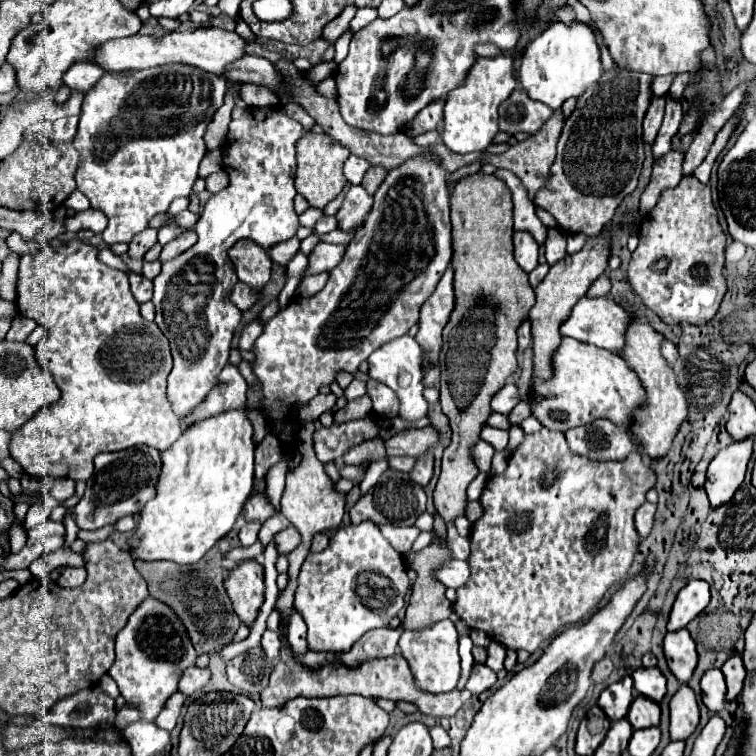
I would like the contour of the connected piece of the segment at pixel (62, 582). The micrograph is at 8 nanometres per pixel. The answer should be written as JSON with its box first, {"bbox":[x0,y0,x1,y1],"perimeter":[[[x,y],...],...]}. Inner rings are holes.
{"bbox":[59,568,87,588],"perimeter":[[[63,568],[61,576],[59,576],[59,586],[77,588],[85,582],[85,578],[87,578],[85,568]]]}

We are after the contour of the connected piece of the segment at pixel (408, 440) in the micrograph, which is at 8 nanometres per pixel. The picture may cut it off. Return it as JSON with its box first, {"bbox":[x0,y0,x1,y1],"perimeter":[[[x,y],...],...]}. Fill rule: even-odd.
{"bbox":[385,426,437,456],"perimeter":[[[427,426],[421,430],[405,430],[391,436],[385,440],[385,452],[387,456],[419,456],[433,444],[437,444],[437,432],[435,428]]]}

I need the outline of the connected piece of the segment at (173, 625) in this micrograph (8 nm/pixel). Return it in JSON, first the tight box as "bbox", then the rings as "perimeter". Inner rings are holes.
{"bbox":[109,596,197,722],"perimeter":[[[149,596],[129,616],[129,622],[121,634],[117,634],[115,662],[109,668],[109,676],[117,682],[121,696],[139,706],[143,720],[153,722],[167,698],[177,692],[177,682],[183,670],[193,666],[195,658],[197,652],[181,618],[167,604]]]}

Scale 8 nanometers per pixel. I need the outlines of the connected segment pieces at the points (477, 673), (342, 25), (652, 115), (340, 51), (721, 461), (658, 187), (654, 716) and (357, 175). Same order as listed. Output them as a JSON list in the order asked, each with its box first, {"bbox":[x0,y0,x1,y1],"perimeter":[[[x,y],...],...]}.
[{"bbox":[467,664,497,696],"perimeter":[[[475,664],[467,682],[467,690],[473,696],[479,696],[487,692],[491,686],[495,686],[495,682],[497,682],[497,674],[491,668],[487,668],[485,664]]]},{"bbox":[323,6,357,44],"perimeter":[[[347,6],[347,8],[341,12],[341,16],[337,16],[333,22],[329,22],[329,24],[325,26],[323,38],[325,38],[329,44],[333,44],[333,42],[345,32],[345,28],[349,28],[349,22],[351,22],[351,18],[355,16],[355,12],[357,12],[355,6]]]},{"bbox":[643,96,665,144],"perimeter":[[[653,96],[653,102],[649,104],[649,110],[643,120],[643,140],[647,144],[655,142],[655,136],[659,132],[659,126],[663,122],[663,110],[665,110],[665,98]]]},{"bbox":[335,32,351,64],"perimeter":[[[345,32],[345,34],[335,42],[335,62],[337,62],[337,64],[347,56],[349,40],[351,40],[351,32]]]},{"bbox":[705,440,753,510],"perimeter":[[[751,440],[731,442],[727,448],[719,450],[719,454],[711,460],[705,490],[713,510],[727,504],[743,484],[751,452],[753,452]]]},{"bbox":[641,152,683,214],"perimeter":[[[679,152],[663,154],[657,162],[653,162],[651,182],[649,182],[649,186],[645,188],[645,192],[641,196],[641,212],[643,214],[653,210],[653,206],[657,204],[655,200],[659,198],[661,190],[679,184],[679,180],[683,178],[681,164],[683,164],[683,154],[679,154]]]},{"bbox":[627,696,659,730],"perimeter":[[[637,696],[629,708],[627,720],[635,730],[641,728],[651,728],[651,726],[659,726],[659,704],[657,702],[649,702],[649,698],[641,698]]]},{"bbox":[345,154,371,184],"perimeter":[[[351,154],[351,156],[347,158],[347,162],[345,162],[345,176],[347,176],[347,180],[349,180],[351,184],[361,184],[363,174],[369,170],[369,166],[371,166],[371,164],[369,164],[365,158]]]}]

